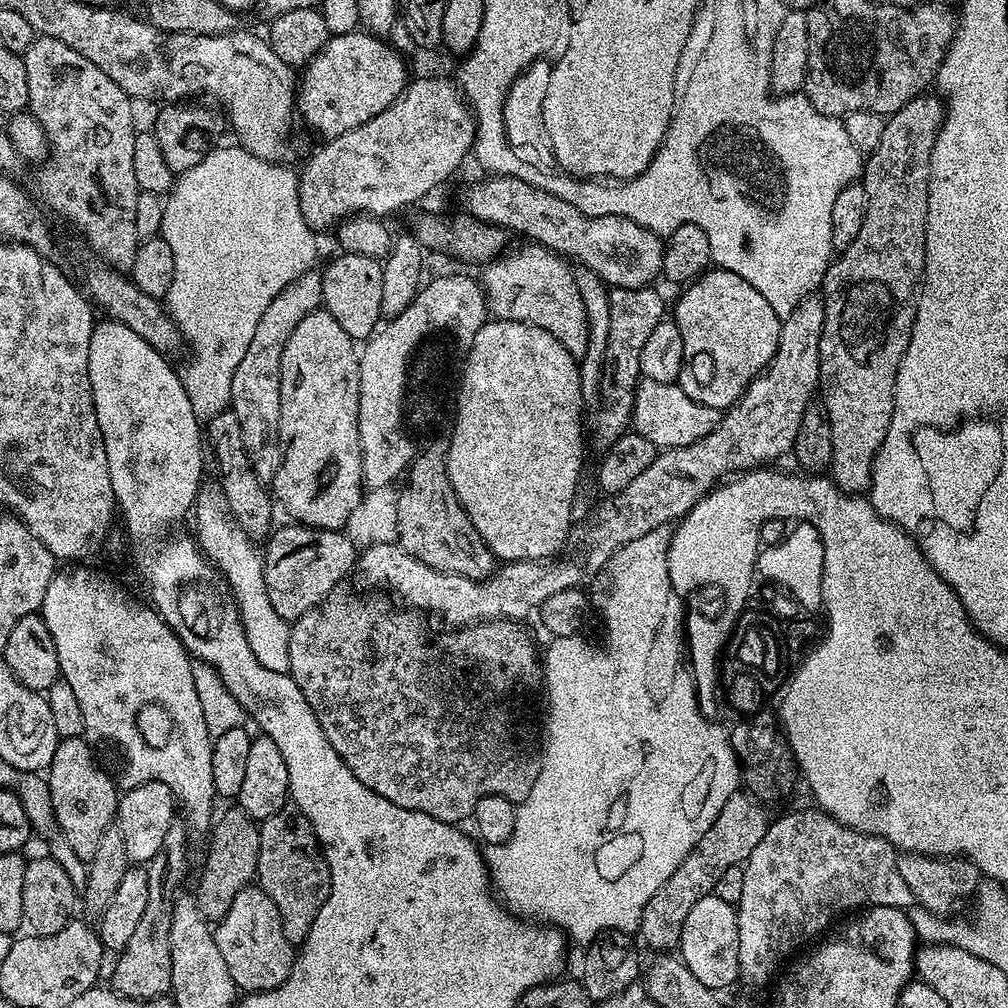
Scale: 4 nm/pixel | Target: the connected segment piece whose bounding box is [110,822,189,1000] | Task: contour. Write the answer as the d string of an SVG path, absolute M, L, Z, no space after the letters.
M173 822L164 839L164 850L159 852L147 865L150 878L150 898L146 901L146 910L142 914L142 922L134 929L134 935L124 951L115 957L116 965L112 968L112 991L131 1000L154 1000L163 997L172 987L170 982L170 918L172 917L172 902L181 891L180 883L188 872L188 836L185 825Z

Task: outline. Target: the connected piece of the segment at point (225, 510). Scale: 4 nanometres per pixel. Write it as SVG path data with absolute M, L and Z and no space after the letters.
M210 480L201 483L196 503L196 532L194 539L201 552L219 571L228 585L232 597L236 599L236 608L240 612L242 630L246 630L246 642L250 642L250 650L254 658L269 670L288 672L288 629L289 621L278 618L274 606L270 606L268 591L264 582L264 562L261 549L253 537L242 530L242 526L234 518L230 506L223 494L218 493L215 483Z

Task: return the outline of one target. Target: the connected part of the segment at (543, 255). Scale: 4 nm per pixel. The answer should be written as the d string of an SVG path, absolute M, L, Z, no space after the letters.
M535 242L525 245L524 249L505 251L483 265L482 287L488 299L488 311L495 319L538 326L554 334L570 355L579 358L586 354L588 327L575 271L571 267L568 269L569 261L565 257L556 255L549 248Z

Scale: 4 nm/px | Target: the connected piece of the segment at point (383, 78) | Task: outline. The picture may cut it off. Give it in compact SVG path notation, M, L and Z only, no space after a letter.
M364 30L347 32L341 36L329 35L326 46L303 69L298 80L298 112L304 115L304 120L316 132L321 132L324 138L338 134L346 134L346 130L354 130L354 126L362 126L362 122L370 122L374 114L382 114L386 106L394 103L410 83L408 68L399 51L391 43L385 42L379 36L369 34Z

